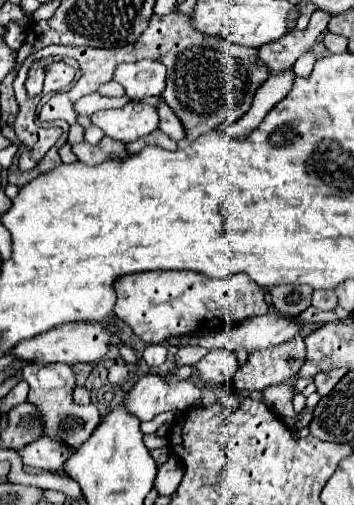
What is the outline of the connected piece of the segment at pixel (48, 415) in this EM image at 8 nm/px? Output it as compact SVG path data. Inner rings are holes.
M28 364L22 370L22 378L30 384L30 392L28 392L28 402L34 404L40 412L40 418L44 420L42 424L42 436L54 438L64 444L70 446L72 450L78 450L94 432L94 428L100 422L100 414L96 406L80 406L74 402L72 392L76 388L76 378L74 372L68 364Z

